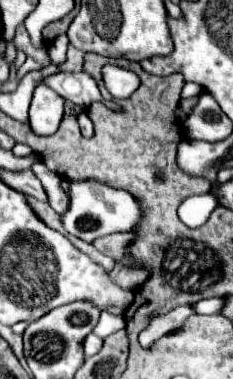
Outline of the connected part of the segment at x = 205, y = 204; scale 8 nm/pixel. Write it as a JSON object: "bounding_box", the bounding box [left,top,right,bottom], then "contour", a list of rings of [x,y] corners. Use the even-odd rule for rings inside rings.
{"bounding_box":[178,194,216,228],"contour":[[[202,194],[194,196],[192,200],[184,200],[178,208],[178,216],[188,228],[198,228],[210,218],[214,208],[216,208],[214,194]]]}

